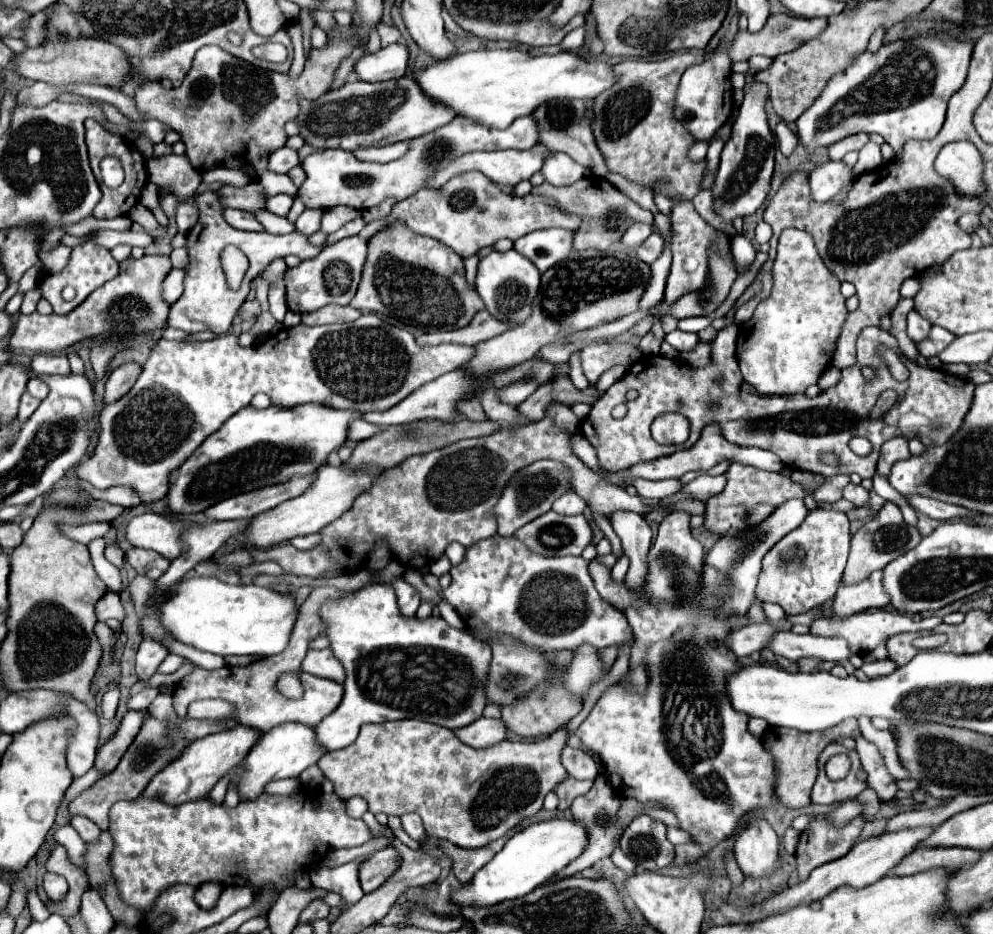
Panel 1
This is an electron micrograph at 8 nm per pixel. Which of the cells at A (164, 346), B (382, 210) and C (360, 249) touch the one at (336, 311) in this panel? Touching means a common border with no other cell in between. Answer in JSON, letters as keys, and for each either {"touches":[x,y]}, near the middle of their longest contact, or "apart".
{"A":{"touches":[333,323]},"B":"apart","C":{"touches":[324,306]}}

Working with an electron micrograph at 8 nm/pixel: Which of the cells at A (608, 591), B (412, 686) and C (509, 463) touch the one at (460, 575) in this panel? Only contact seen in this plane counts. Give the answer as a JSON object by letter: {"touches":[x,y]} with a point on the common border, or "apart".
{"A":{"touches":[598,591]},"B":{"touches":[479,639]},"C":{"touches":[481,540]}}

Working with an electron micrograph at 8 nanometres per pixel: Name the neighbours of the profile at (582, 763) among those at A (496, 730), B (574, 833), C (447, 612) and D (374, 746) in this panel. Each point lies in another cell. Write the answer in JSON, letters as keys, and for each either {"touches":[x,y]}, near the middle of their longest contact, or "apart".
{"A":"apart","B":"apart","C":"apart","D":{"touches":[561,760]}}

